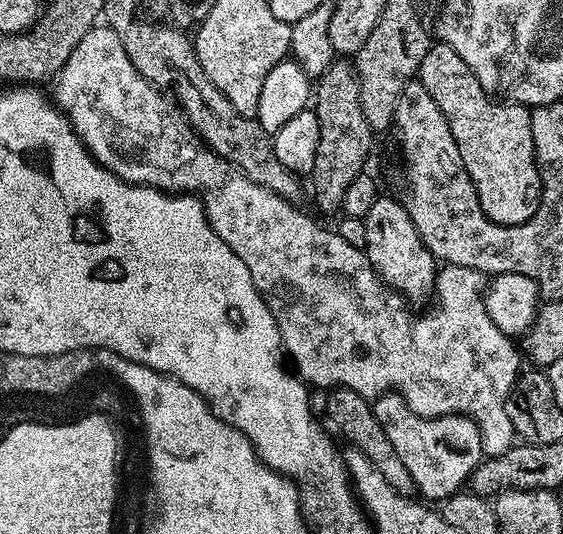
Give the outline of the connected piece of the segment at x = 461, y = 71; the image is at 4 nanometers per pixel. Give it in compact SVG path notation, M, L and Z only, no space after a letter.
M433 44L426 56L422 56L418 81L430 92L434 104L442 108L442 116L450 124L450 132L454 132L454 143L486 217L504 226L521 225L532 219L539 207L541 192L531 135L532 110L493 100L482 84L478 84L474 72L466 68L466 60L454 48L443 44Z

